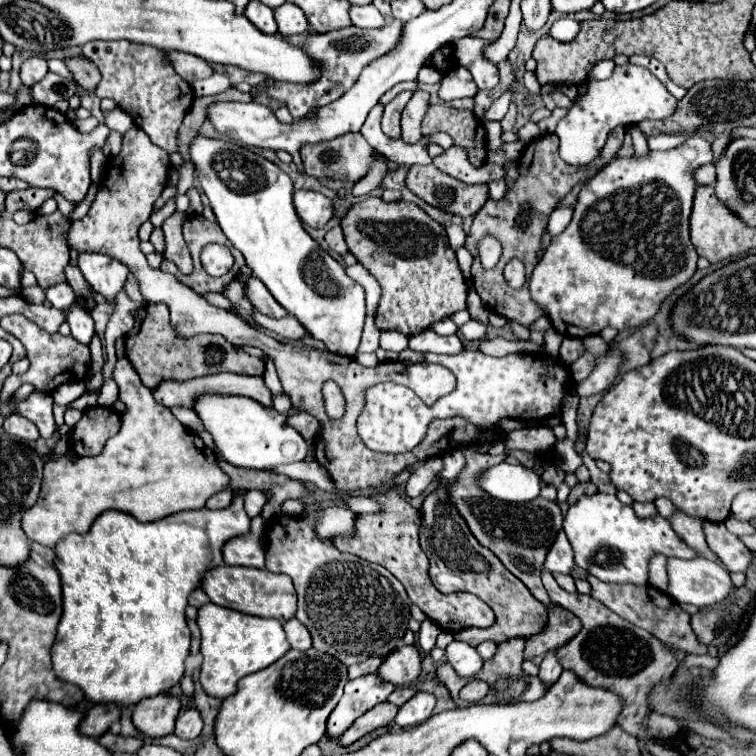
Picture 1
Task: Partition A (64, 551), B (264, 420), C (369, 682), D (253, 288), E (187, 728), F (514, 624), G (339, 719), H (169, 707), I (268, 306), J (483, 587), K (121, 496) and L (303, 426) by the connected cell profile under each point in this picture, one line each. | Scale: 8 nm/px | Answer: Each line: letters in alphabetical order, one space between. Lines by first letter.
A
B
C G
D I
E
F J
H
K
L

